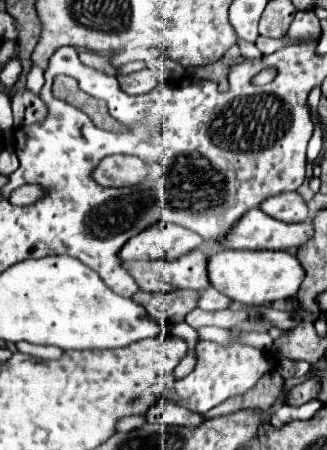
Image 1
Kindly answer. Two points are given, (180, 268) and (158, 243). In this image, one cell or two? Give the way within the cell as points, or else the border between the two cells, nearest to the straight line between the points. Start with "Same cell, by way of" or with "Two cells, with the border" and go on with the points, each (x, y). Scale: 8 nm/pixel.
Two cells, with the border (123, 262), (152, 261), (157, 259), (172, 261), (187, 255), (188, 252), (199, 249)

